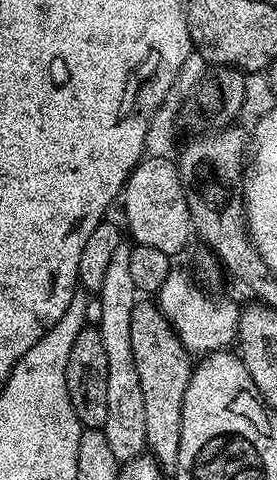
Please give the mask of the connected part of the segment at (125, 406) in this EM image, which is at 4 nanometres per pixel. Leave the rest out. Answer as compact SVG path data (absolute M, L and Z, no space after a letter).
M126 243L117 250L106 267L104 284L97 291L99 297L99 321L97 327L109 357L109 418L105 418L103 432L109 440L110 449L121 462L144 455L147 446L145 434L145 398L141 395L141 377L137 374L137 362L133 358L133 310L137 303L137 293L133 277L129 271L131 248Z

